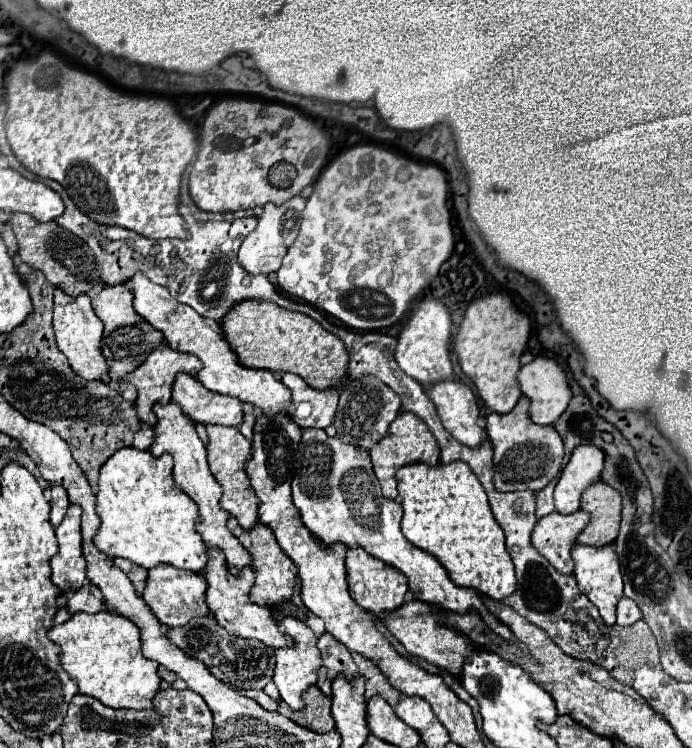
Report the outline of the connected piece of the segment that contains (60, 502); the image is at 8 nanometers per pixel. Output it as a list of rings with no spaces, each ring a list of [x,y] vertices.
[[[52,484],[50,486],[50,494],[52,494],[52,500],[50,500],[50,520],[52,520],[52,526],[58,526],[62,522],[62,518],[66,516],[66,510],[70,506],[68,502],[68,494],[66,490],[60,486],[60,484]]]

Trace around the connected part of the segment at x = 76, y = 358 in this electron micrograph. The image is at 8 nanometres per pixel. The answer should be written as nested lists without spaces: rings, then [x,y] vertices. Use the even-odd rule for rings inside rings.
[[[56,288],[56,292],[54,292],[54,334],[56,334],[56,342],[58,342],[58,348],[64,352],[64,356],[68,358],[72,370],[78,376],[82,376],[84,380],[108,382],[110,368],[108,368],[108,364],[102,356],[102,350],[100,350],[102,330],[104,330],[104,324],[94,314],[90,298],[86,294],[72,298],[72,296],[66,296],[60,288]]]

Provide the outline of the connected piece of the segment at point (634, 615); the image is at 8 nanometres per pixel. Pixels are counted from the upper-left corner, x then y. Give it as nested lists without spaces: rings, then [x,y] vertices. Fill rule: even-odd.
[[[622,598],[618,602],[618,620],[616,620],[618,626],[630,626],[630,624],[638,622],[640,618],[642,618],[640,608],[630,598]]]

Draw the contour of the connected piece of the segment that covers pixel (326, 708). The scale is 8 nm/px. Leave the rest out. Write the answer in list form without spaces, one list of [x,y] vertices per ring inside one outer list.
[[[318,686],[308,688],[302,694],[302,700],[306,704],[306,708],[302,712],[294,712],[292,708],[286,708],[286,704],[280,702],[278,712],[286,718],[290,718],[292,722],[312,730],[312,732],[330,732],[336,728],[336,722],[332,720],[332,712],[330,712],[330,696],[324,696]]]

